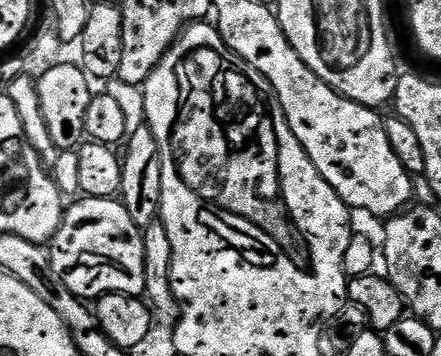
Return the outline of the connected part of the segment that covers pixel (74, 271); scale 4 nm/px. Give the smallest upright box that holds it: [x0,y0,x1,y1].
[49,197,145,301]

